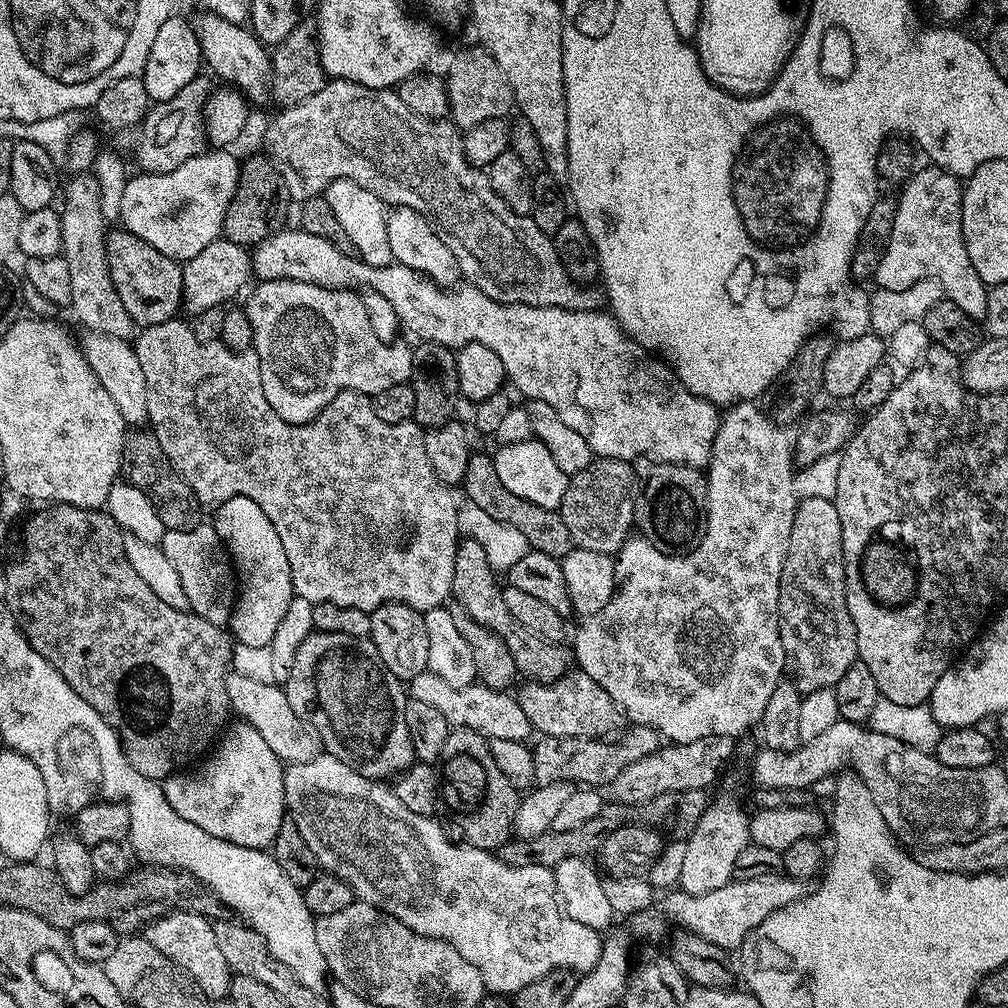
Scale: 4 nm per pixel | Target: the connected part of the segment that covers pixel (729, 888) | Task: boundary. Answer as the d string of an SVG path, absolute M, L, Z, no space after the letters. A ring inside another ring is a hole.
M786 875L770 878L752 878L738 880L733 878L728 884L710 890L709 893L688 893L683 890L672 890L660 904L660 912L651 906L635 915L636 932L640 936L660 936L664 932L664 916L677 929L684 929L700 935L707 942L712 942L727 950L739 949L744 939L770 914L790 906L805 895L803 883Z

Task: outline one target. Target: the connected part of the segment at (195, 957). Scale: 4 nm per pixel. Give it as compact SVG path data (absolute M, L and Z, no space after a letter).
M172 910L149 924L142 935L150 942L150 946L162 950L162 954L166 954L170 962L185 968L190 978L194 978L196 985L208 995L209 1000L215 1002L229 995L234 973L222 950L218 950L218 938L214 938L212 925L211 919L198 913Z

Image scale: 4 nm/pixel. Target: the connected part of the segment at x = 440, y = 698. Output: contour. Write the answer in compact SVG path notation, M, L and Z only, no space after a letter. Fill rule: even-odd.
M426 671L410 681L410 696L413 700L427 702L429 706L441 711L452 728L466 728L491 739L506 738L507 741L527 741L528 736L534 732L532 723L523 713L515 695L498 688L487 688L479 682L465 688L455 688L438 678L438 674Z

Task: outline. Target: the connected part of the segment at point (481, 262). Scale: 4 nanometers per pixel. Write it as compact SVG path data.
M329 79L324 88L318 90L318 94L310 94L310 98L306 98L289 108L277 111L277 113L277 116L269 122L268 129L264 132L264 144L268 147L266 149L268 159L272 161L272 164L282 174L282 178L288 187L289 197L293 201L303 202L319 196L328 189L330 182L334 182L335 180L358 182L358 186L364 187L365 190L370 190L370 194L377 196L385 206L396 204L395 207L397 209L409 208L426 217L432 223L432 229L436 231L438 238L442 238L442 242L446 242L446 246L450 246L450 254L454 254L456 265L460 267L461 277L471 287L482 290L482 294L486 294L503 304L565 308L566 310L578 310L579 312L595 312L601 307L602 296L599 291L597 291L598 293L591 292L588 289L591 287L581 287L577 281L568 277L566 270L562 266L562 262L558 258L558 250L556 249L553 237L546 235L542 230L538 230L538 226L534 226L531 215L519 216L514 210L510 210L510 206L506 206L506 202L502 202L502 198L498 198L498 194L494 194L494 186L490 186L487 171L476 168L466 158L466 154L464 153L464 137L461 129L457 128L455 124L449 122L447 119L427 120L418 114L414 114L414 110L409 110L406 107L406 102L402 102L399 91L391 88L367 88L349 80L333 79Z

